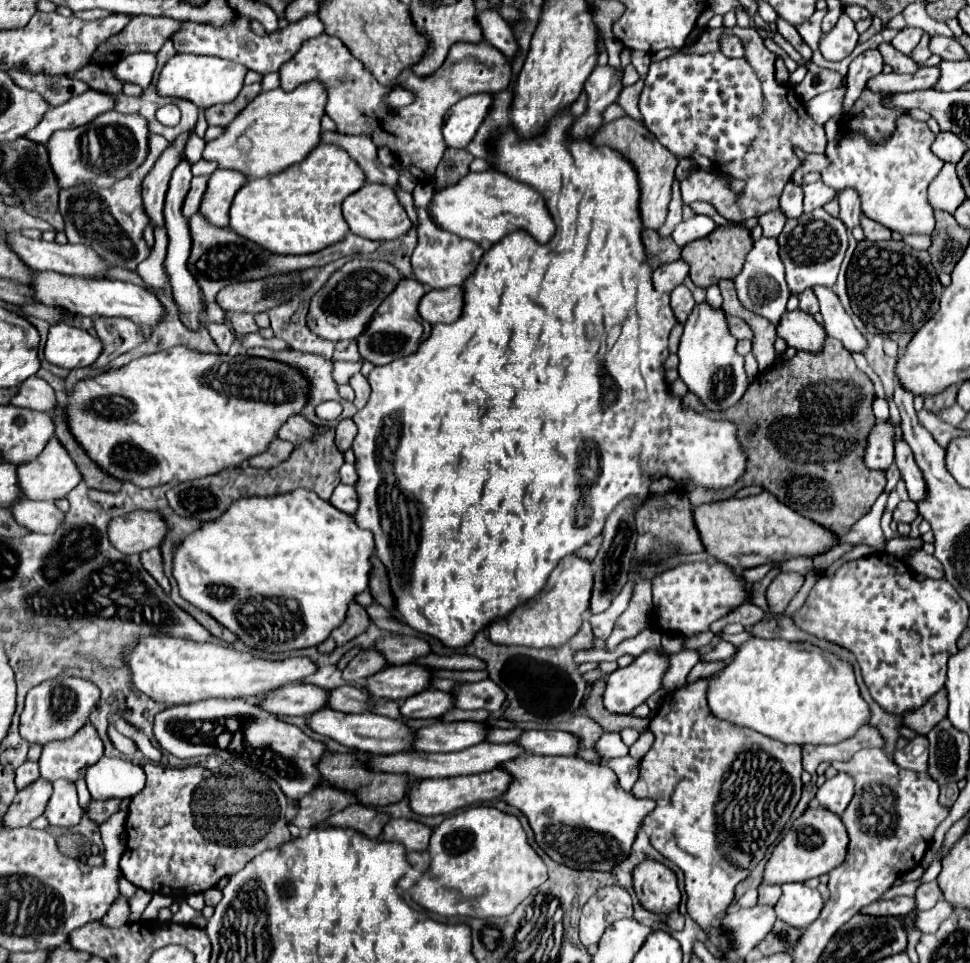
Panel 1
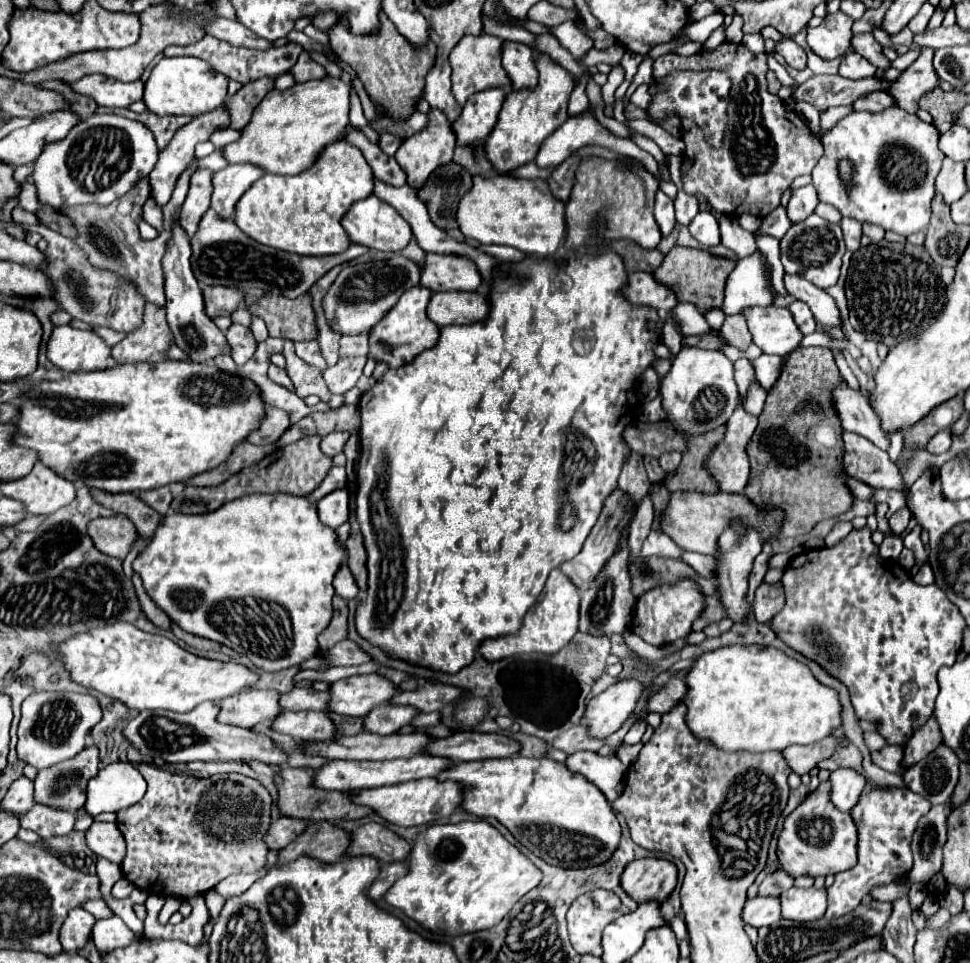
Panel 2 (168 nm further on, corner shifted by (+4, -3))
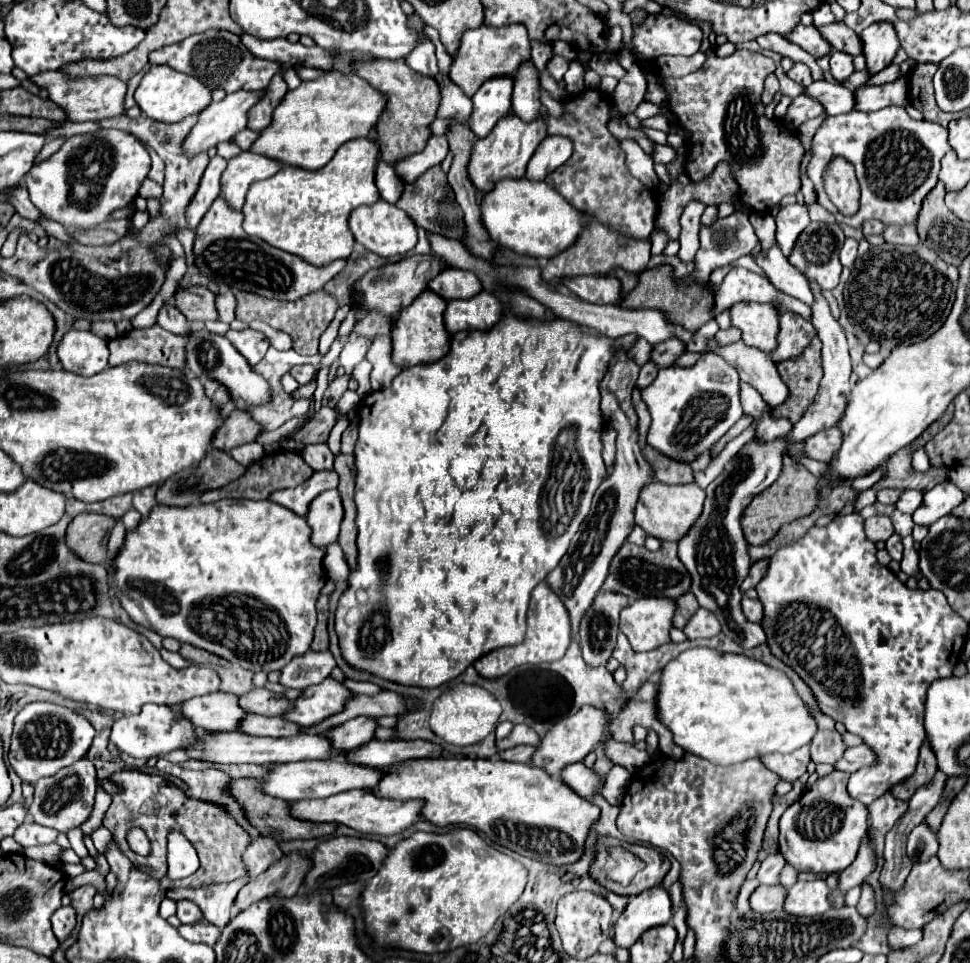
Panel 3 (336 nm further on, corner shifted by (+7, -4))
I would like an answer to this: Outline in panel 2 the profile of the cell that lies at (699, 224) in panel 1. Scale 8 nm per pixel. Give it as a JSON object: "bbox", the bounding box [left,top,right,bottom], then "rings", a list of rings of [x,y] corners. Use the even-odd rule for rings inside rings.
{"bbox":[688,213,720,247],"rings":[[[698,213],[692,223],[688,225],[690,235],[706,247],[720,245],[720,231],[718,231],[718,221],[712,213]]]}

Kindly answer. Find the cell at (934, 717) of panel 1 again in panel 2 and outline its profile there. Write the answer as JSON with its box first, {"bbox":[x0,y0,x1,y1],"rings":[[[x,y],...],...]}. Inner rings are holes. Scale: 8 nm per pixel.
{"bbox":[904,715,942,767],"rings":[[[934,715],[908,739],[904,745],[904,767],[912,767],[918,761],[922,761],[928,753],[932,753],[938,745],[942,743],[940,739],[940,725],[936,723]]]}

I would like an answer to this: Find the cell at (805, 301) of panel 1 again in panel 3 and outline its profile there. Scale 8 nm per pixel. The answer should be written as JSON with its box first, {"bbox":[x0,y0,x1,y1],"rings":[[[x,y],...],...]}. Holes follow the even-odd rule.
{"bbox":[769,312,815,364],"rings":[[[783,312],[779,318],[779,344],[769,354],[773,364],[801,356],[801,352],[815,338],[815,328],[809,320],[795,312]]]}

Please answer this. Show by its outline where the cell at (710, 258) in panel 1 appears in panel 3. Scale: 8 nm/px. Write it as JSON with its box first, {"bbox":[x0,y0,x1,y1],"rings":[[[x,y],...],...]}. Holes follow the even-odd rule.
{"bbox":[621,266,713,332],"rings":[[[659,266],[653,270],[645,270],[639,276],[637,286],[629,292],[629,296],[621,302],[623,308],[629,310],[641,310],[641,308],[653,308],[653,310],[661,310],[665,312],[665,320],[669,320],[669,324],[681,324],[685,330],[695,332],[699,330],[703,324],[707,324],[711,320],[711,312],[713,312],[713,290],[711,288],[677,288],[677,282],[671,276],[671,268]]]}

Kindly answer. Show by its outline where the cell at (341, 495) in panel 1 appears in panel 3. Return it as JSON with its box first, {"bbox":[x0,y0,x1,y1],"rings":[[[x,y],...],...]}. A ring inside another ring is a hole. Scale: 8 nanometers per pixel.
{"bbox":[305,490,343,548],"rings":[[[337,490],[321,492],[313,504],[309,504],[309,512],[305,516],[311,528],[311,540],[317,548],[327,548],[329,544],[337,542],[339,524],[343,520],[343,506],[341,496]]]}

